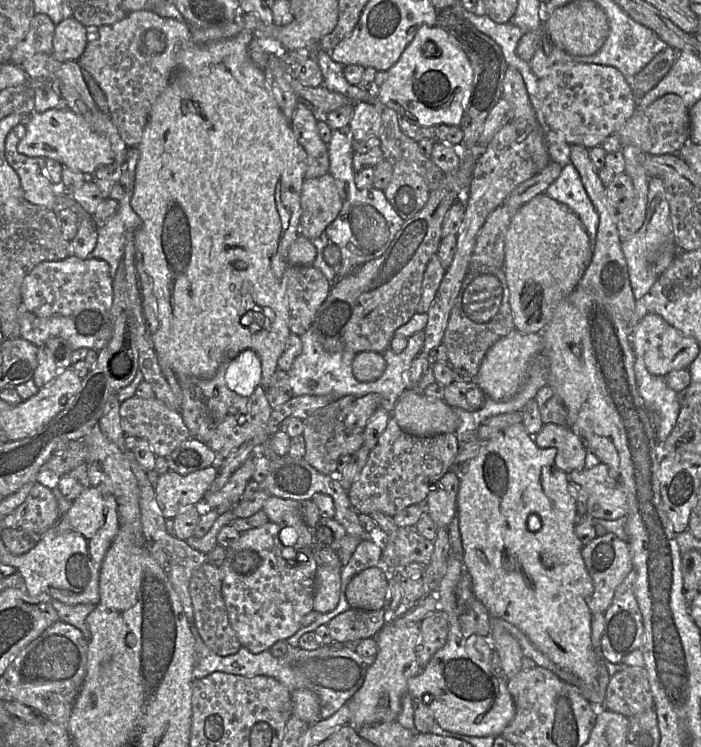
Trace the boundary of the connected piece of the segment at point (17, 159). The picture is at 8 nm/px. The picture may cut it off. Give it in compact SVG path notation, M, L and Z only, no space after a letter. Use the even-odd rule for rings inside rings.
M19 123L11 129L5 140L5 157L18 174L24 198L47 209L57 209L58 190L45 172L46 159L28 157L17 150L18 143L26 134L26 126Z

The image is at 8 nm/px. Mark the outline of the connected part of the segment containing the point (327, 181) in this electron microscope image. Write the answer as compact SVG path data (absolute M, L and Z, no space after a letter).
M330 173L305 179L301 192L299 234L315 239L338 216L341 208L342 200Z

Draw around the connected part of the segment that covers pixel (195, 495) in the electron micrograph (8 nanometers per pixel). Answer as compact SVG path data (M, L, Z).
M215 464L186 475L170 470L160 474L154 491L161 515L165 519L174 518L186 507L200 505L218 473Z

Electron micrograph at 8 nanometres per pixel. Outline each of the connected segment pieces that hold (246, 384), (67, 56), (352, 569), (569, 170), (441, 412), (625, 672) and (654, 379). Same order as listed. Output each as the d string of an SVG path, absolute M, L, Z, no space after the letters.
M250 349L237 354L227 365L225 380L233 391L250 396L261 384L261 362L258 355Z
M73 16L56 25L53 37L53 57L60 61L77 61L88 43L88 29Z
M371 537L362 540L351 555L349 562L341 568L341 588L339 602L336 608L328 613L319 614L317 618L308 626L301 627L295 634L287 639L290 647L299 647L299 639L306 632L313 632L327 623L342 612L351 607L346 599L346 588L351 579L361 571L381 564L382 544L378 537Z
M574 164L563 166L559 176L545 191L551 198L567 205L584 224L594 247L599 215L594 208Z
M406 389L400 395L393 408L392 417L405 432L419 437L455 433L459 426L459 417L451 406L444 400L424 395L418 389Z
M627 666L613 674L606 688L604 707L626 717L654 708L646 668Z
M640 357L635 359L634 373L646 408L657 418L658 439L664 442L675 426L679 415L679 393L667 385L665 377L649 373Z

